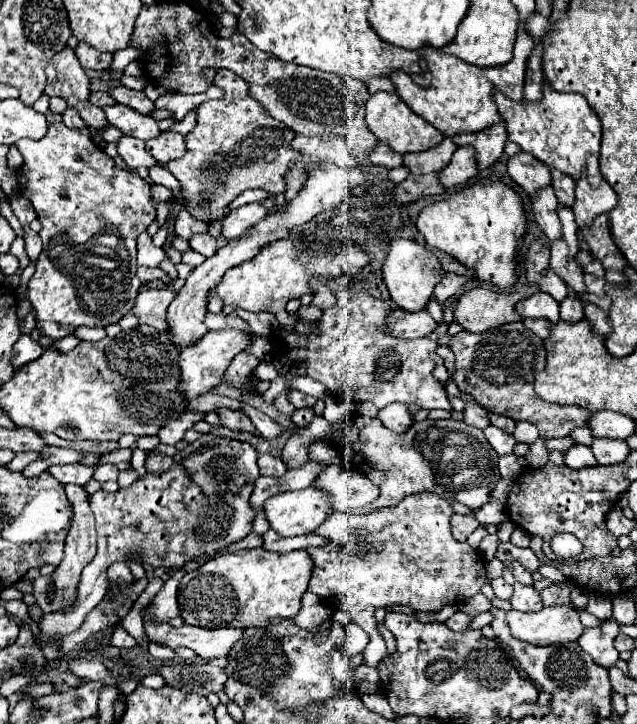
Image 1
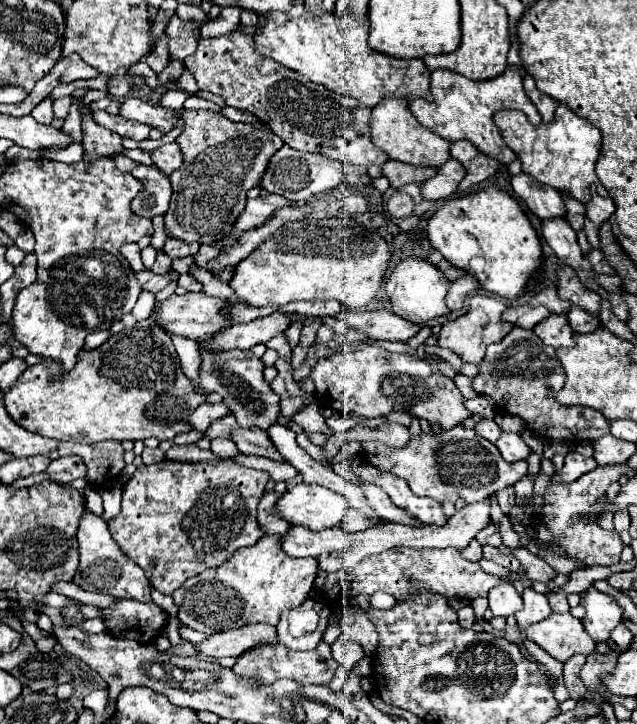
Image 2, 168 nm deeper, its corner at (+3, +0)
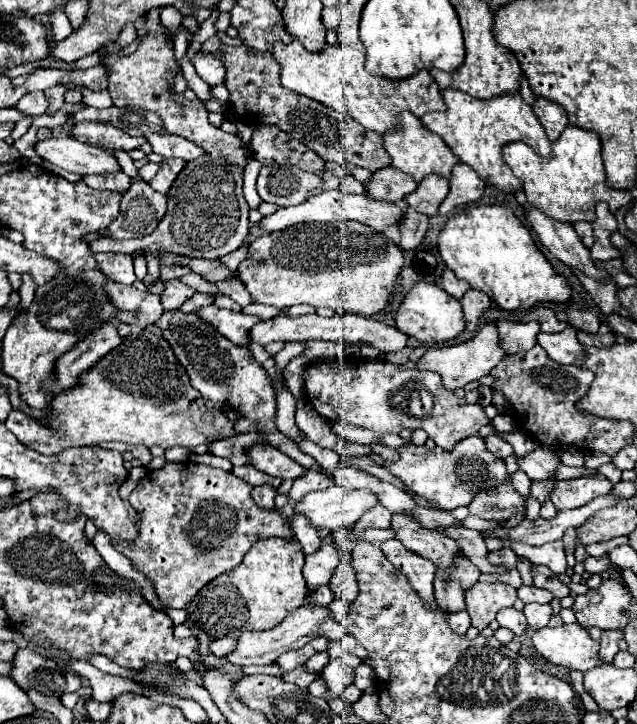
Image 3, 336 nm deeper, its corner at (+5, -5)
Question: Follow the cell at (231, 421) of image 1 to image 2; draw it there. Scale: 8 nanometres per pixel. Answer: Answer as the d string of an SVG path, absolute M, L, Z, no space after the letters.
M236 428L236 430L232 430L232 440L236 442L236 446L242 454L256 454L256 456L264 456L264 458L282 462L282 456L278 454L278 450L274 448L274 444L270 442L270 438L264 430Z

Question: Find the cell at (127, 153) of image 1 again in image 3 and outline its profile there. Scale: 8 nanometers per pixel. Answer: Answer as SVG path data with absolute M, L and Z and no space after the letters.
M136 181L132 183L130 191L122 197L120 203L120 215L110 223L108 231L114 239L138 239L138 237L146 237L150 235L156 225L160 223L160 219L166 213L166 195L160 195L158 191L152 191L152 187L144 181Z

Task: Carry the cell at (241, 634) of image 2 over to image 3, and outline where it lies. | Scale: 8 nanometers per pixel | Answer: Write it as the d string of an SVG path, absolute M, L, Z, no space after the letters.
M302 605L296 611L292 611L288 615L288 619L284 619L272 631L250 631L250 633L242 633L242 637L238 639L238 645L236 645L234 653L228 655L226 659L230 663L234 663L234 665L268 665L268 663L274 663L282 653L304 647L314 637L326 637L326 639L334 641L334 639L342 639L344 635L346 635L344 625L332 615L332 611L328 607Z

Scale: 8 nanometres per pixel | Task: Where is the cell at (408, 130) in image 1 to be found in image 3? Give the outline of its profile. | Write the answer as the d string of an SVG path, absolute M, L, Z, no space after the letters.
M404 111L404 115L402 115L402 127L388 133L388 135L384 135L384 147L386 147L388 155L392 157L392 165L396 169L404 171L404 173L410 173L416 181L422 181L430 173L450 177L452 167L456 163L460 163L460 159L448 149L448 145L442 141L442 137L428 131L422 125L422 121L418 117L414 117L412 113L408 113L408 111Z

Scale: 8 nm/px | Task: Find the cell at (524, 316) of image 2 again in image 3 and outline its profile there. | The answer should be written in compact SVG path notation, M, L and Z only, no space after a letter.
M498 321L498 335L500 335L500 347L508 353L520 353L530 351L536 345L536 335L540 333L540 325L536 321L528 323L514 323L514 321Z

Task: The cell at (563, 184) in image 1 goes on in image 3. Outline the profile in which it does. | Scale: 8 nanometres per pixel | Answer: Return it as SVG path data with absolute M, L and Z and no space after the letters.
M580 221L580 223L576 223L574 225L574 229L576 229L576 233L578 233L578 237L580 237L580 241L584 243L584 247L592 247L592 243L594 243L594 235L592 235L592 225L590 223L584 223L584 221Z

